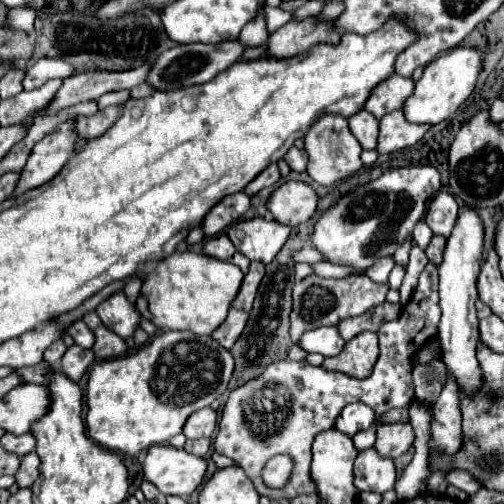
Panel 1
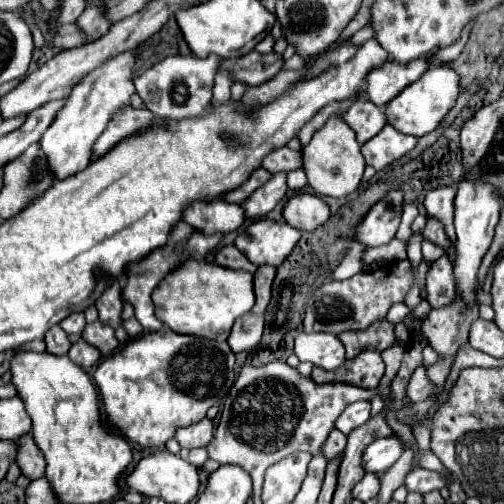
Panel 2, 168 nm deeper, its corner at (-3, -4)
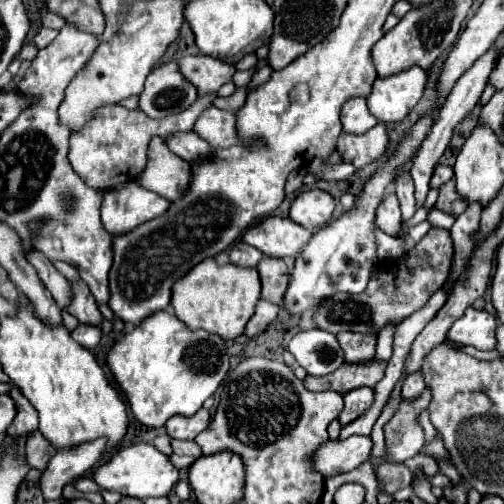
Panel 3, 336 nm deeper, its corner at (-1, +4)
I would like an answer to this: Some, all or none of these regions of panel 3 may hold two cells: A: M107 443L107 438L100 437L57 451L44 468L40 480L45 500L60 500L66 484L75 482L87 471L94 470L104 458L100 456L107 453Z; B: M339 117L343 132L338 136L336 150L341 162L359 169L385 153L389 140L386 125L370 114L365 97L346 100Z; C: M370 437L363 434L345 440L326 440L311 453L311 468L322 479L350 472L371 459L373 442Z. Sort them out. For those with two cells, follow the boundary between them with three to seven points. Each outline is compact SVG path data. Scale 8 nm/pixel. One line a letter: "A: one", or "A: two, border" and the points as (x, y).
A: one
B: two, border (379, 123), (376, 123), (363, 133), (356, 134), (343, 131)
C: one

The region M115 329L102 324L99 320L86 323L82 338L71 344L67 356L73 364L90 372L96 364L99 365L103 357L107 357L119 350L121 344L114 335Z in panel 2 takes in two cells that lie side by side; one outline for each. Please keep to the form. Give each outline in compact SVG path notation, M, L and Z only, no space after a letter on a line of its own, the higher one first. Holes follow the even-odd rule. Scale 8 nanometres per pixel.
M99 320L86 323L81 340L88 342L101 352L102 357L107 357L119 350L121 344L114 335L115 329L102 324Z
M81 339L75 342L75 344L71 344L67 356L70 357L73 364L87 372L90 372L95 364L99 365L99 362L103 359L98 349Z

